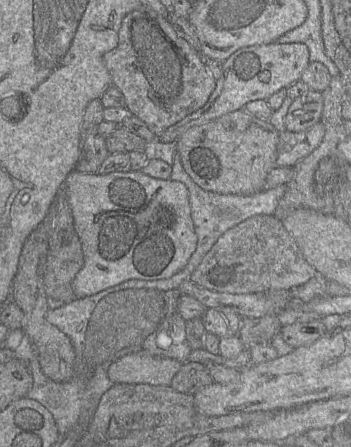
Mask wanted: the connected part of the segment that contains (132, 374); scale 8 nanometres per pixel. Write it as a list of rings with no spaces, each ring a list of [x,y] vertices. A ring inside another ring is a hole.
[[[136,352],[112,362],[107,375],[114,384],[170,386],[181,366],[179,361],[172,358]]]

